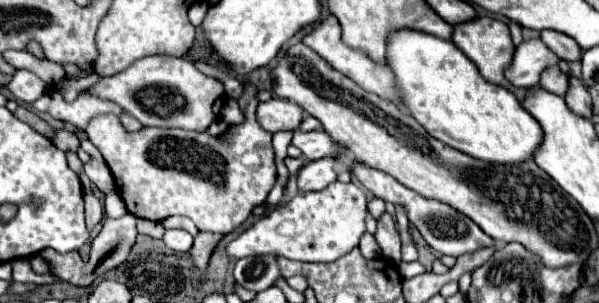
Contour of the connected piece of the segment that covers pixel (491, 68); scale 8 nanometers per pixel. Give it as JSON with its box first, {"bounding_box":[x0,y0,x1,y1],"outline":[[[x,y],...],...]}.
{"bounding_box":[451,16,527,100],"outline":[[[477,16],[477,18],[469,20],[469,22],[461,22],[461,24],[453,26],[453,36],[451,36],[451,40],[453,40],[453,44],[455,44],[459,50],[463,50],[463,54],[465,54],[467,58],[471,58],[471,60],[477,64],[477,68],[479,68],[479,72],[481,72],[481,76],[483,76],[485,80],[509,88],[519,100],[525,98],[527,90],[523,90],[523,88],[513,88],[513,86],[503,78],[503,76],[505,76],[503,70],[505,70],[505,66],[511,62],[513,52],[515,52],[515,46],[513,46],[511,36],[509,36],[509,26],[507,26],[505,22],[495,20],[495,18],[491,18],[491,16]]]}

